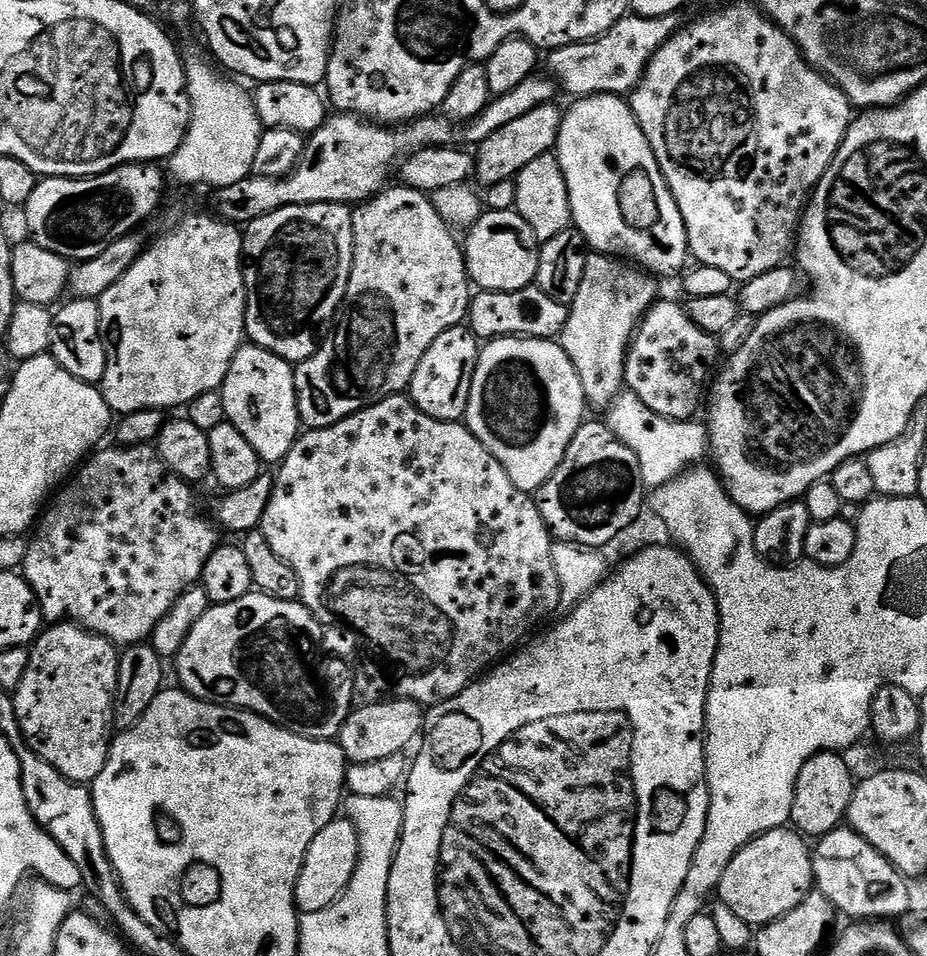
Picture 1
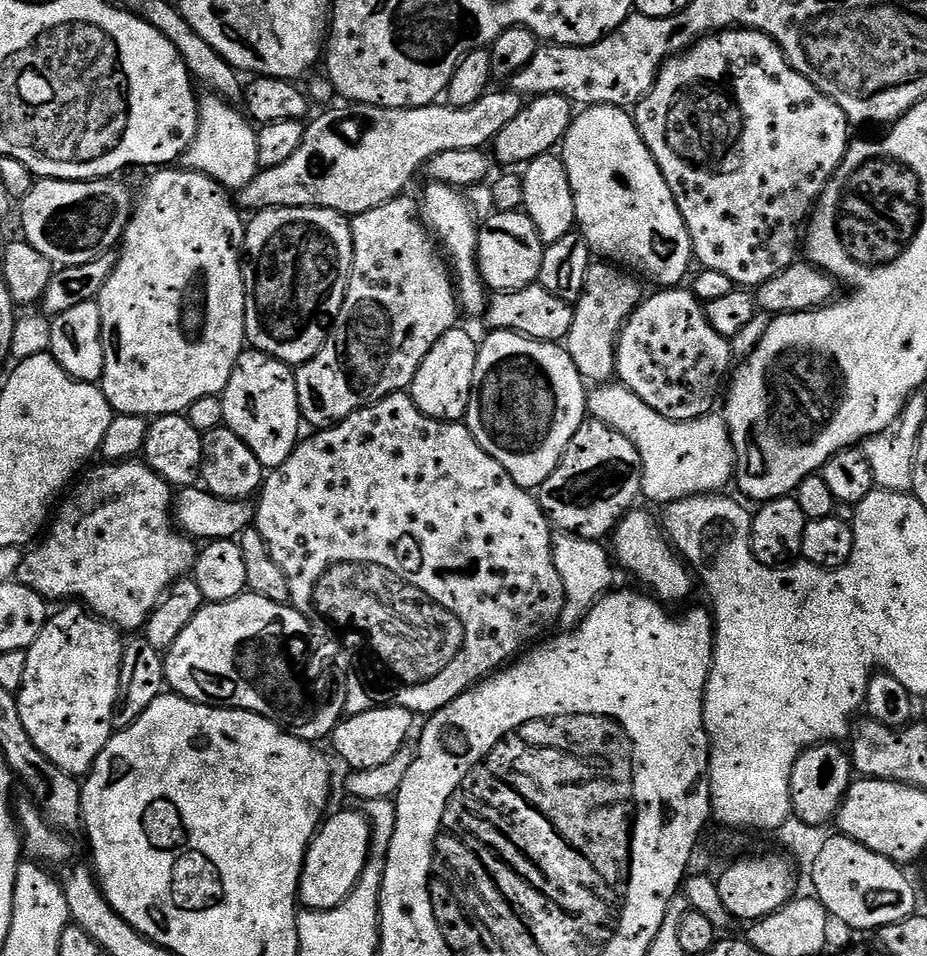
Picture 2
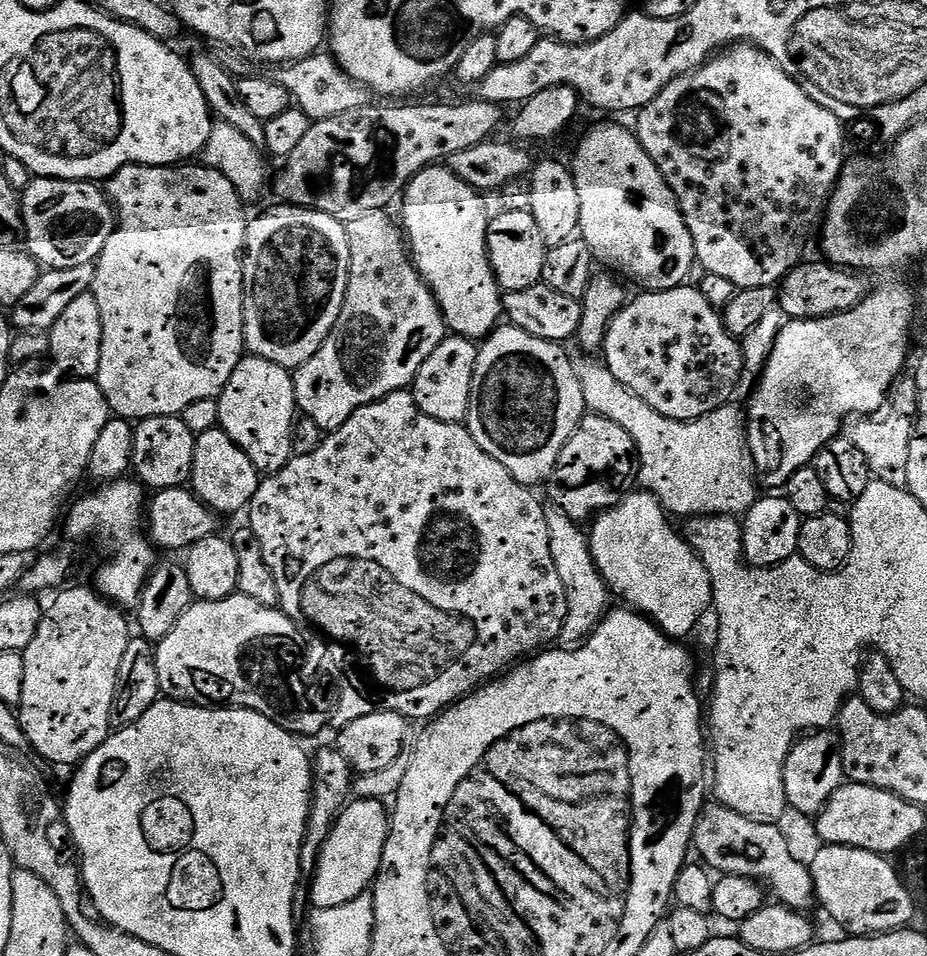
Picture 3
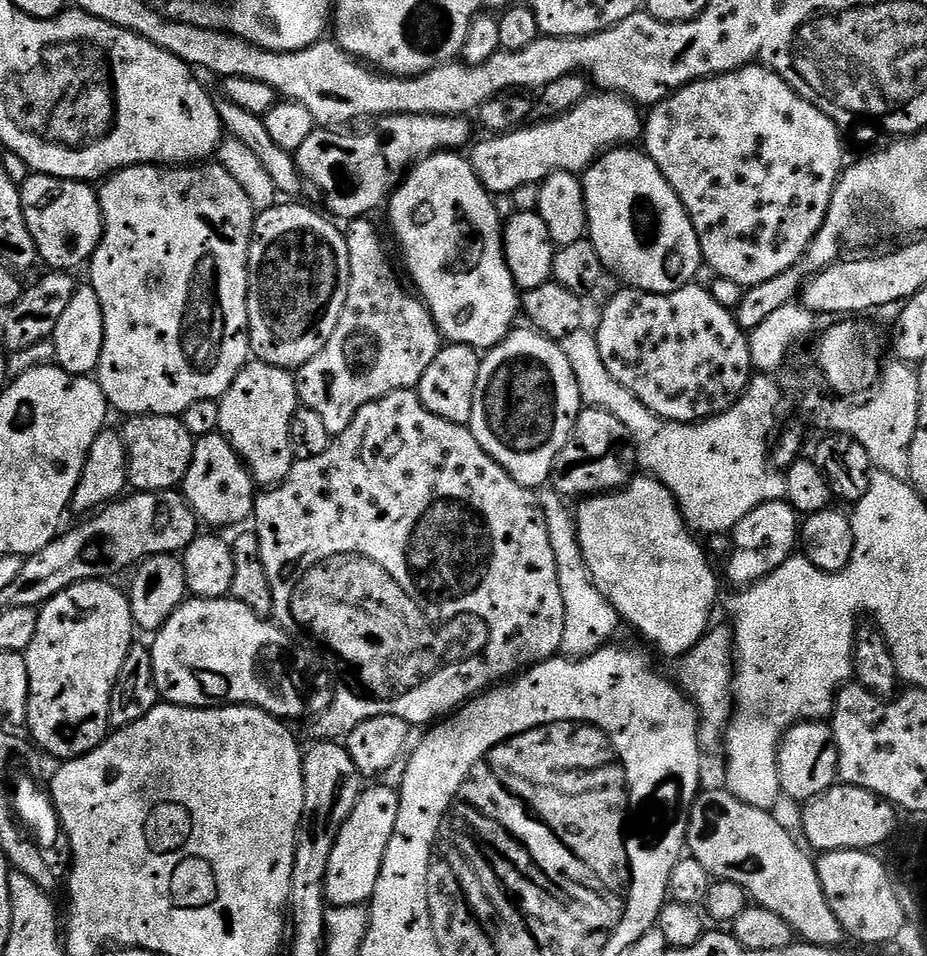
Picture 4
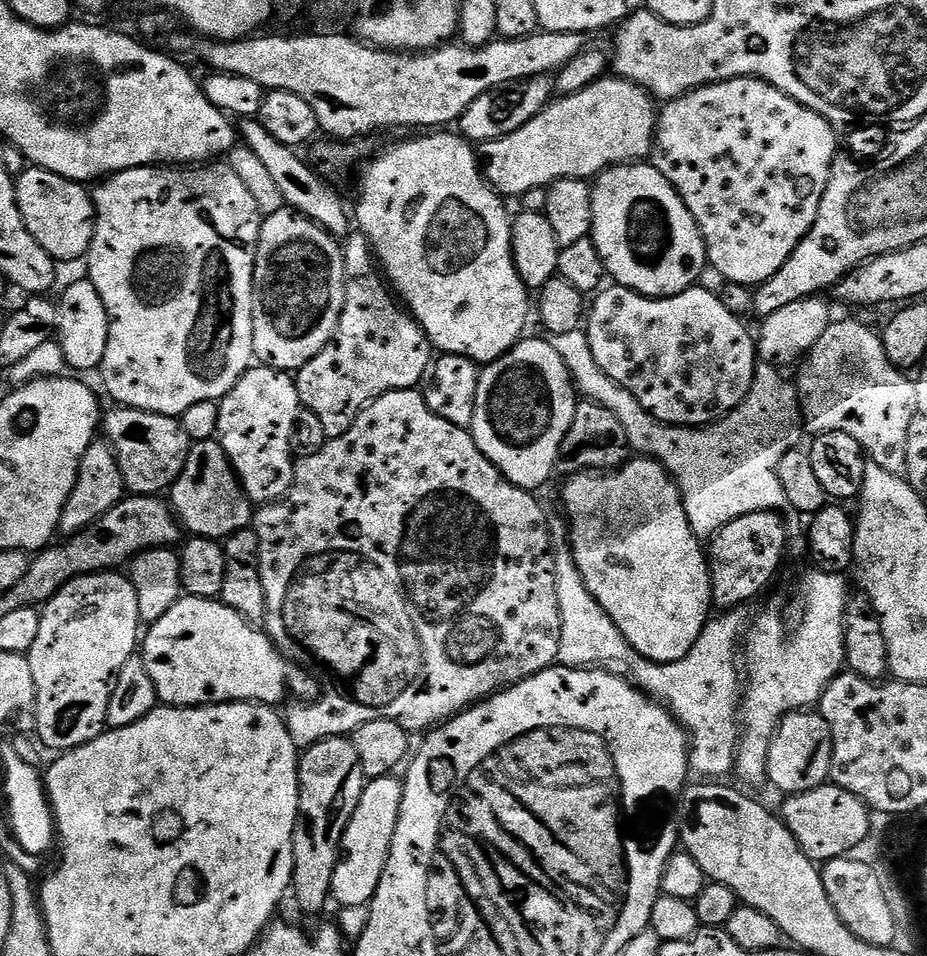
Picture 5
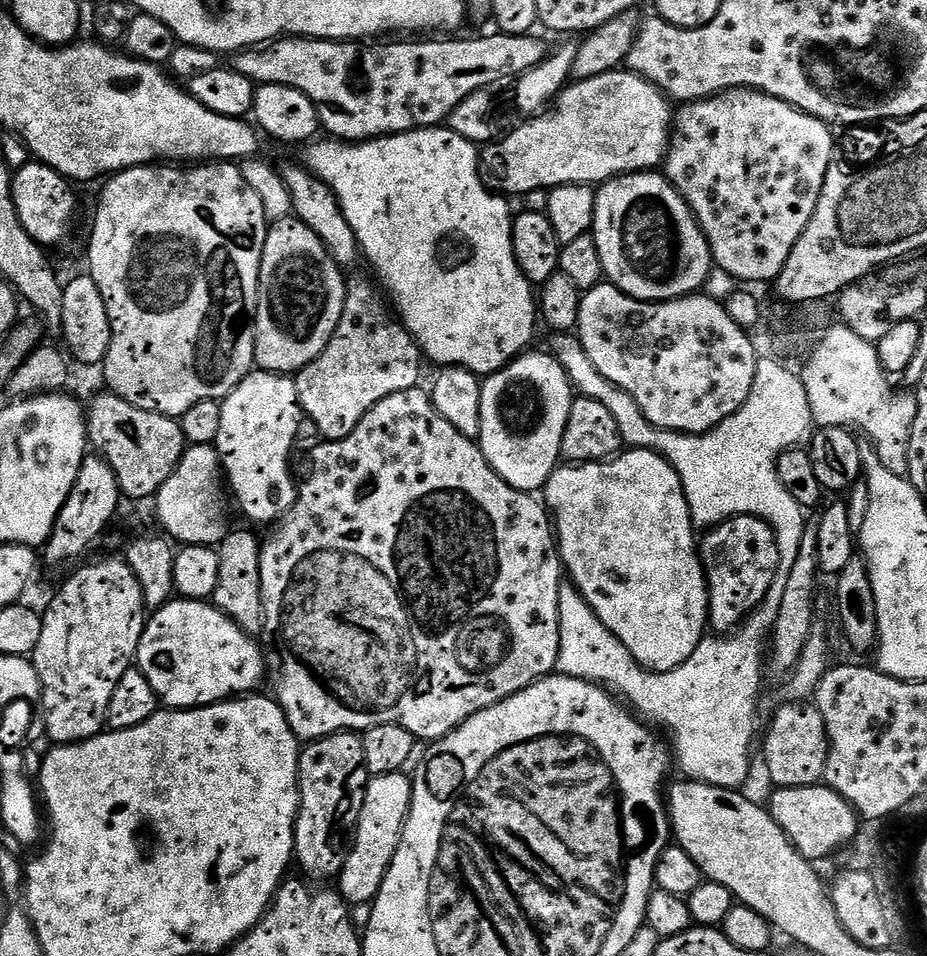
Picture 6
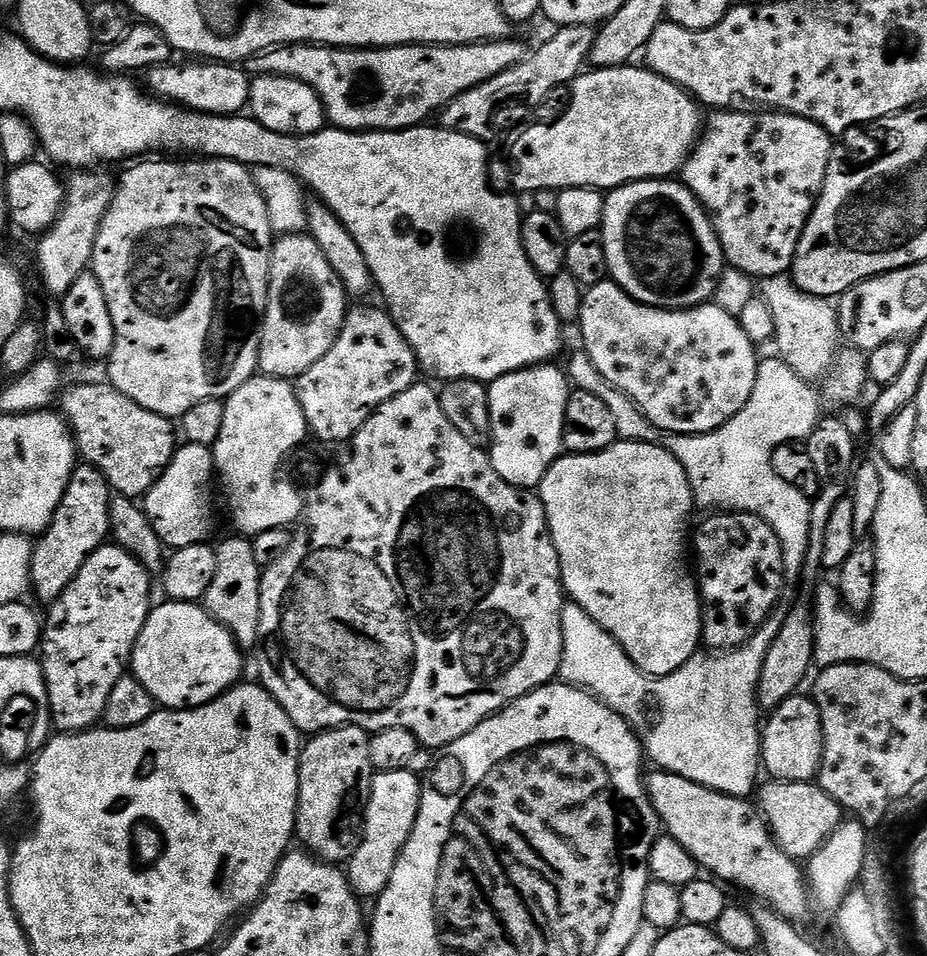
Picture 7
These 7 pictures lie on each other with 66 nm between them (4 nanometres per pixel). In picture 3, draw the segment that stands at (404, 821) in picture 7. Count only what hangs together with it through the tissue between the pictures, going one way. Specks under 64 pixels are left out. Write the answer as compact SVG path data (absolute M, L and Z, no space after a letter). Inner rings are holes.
M355 800L345 804L320 851L316 872L310 877L313 909L346 906L346 902L354 902L375 885L388 841L390 812L380 800Z

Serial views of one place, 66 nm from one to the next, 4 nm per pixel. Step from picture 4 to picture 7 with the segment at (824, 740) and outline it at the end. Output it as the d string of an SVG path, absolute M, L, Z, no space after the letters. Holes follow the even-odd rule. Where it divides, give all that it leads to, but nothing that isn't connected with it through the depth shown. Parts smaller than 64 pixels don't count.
M797 694L786 698L778 707L771 709L762 728L760 758L762 768L773 781L785 780L787 784L807 784L815 781L822 762L822 718L811 695Z

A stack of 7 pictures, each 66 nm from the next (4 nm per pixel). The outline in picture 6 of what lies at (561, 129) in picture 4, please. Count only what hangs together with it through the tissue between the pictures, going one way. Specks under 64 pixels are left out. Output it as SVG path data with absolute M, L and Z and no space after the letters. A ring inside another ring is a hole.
M617 70L598 74L598 78L569 83L556 97L550 110L520 122L505 138L482 152L482 164L500 179L508 196L524 197L530 190L549 190L563 184L590 184L599 186L616 176L632 172L650 172L659 169L668 155L668 145L674 131L674 104L660 89L643 80L631 70Z

